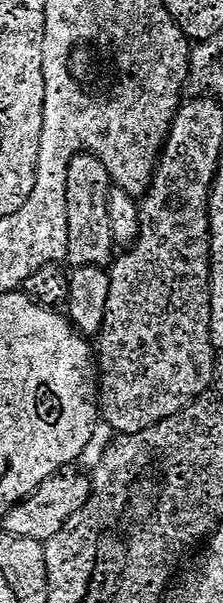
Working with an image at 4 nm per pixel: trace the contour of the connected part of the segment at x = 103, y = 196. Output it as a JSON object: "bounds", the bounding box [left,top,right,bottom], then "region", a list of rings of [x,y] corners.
{"bounds":[65,153,116,268],"region":[[[79,153],[71,160],[67,179],[65,225],[69,235],[68,254],[75,259],[75,264],[105,268],[115,258],[116,242],[109,207],[110,187],[112,188],[112,180],[103,160],[97,159],[92,153]]]}

